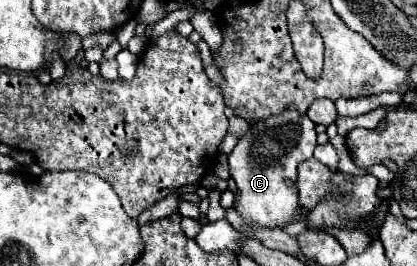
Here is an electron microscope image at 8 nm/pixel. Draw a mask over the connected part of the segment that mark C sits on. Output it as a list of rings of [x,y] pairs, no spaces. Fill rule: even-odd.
[[[293,108],[285,110],[283,114],[269,116],[267,120],[253,124],[251,130],[237,142],[237,146],[233,148],[227,160],[231,178],[237,182],[237,188],[239,188],[237,212],[265,228],[283,228],[285,224],[289,224],[295,218],[297,208],[299,208],[297,190],[289,184],[295,182],[297,178],[297,166],[303,160],[313,156],[317,145],[315,124],[307,116],[297,114]],[[261,138],[267,138],[279,144],[281,150],[273,158],[273,162],[261,162],[261,156],[255,152],[255,144],[259,144]]]

